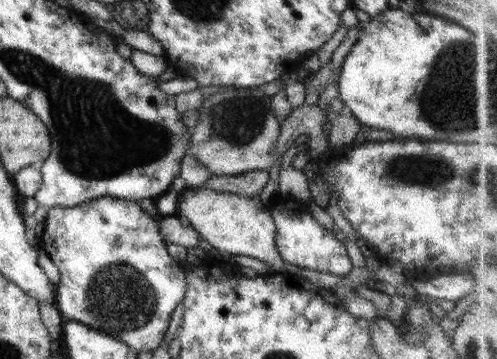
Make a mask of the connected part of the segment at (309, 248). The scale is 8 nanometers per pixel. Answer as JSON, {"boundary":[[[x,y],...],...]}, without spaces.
{"boundary":[[[277,194],[267,207],[276,226],[275,247],[283,260],[295,266],[331,272],[337,276],[349,274],[353,264],[347,255],[346,246],[341,244],[332,230],[323,227],[313,218],[307,204]]]}

